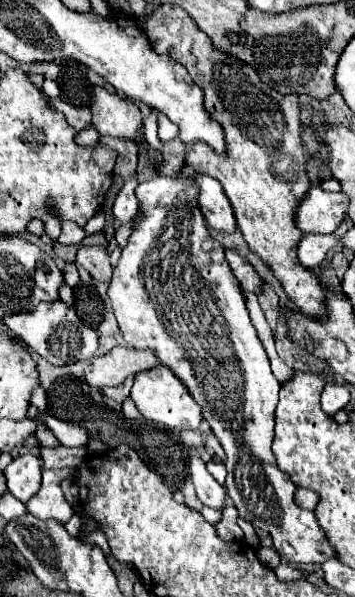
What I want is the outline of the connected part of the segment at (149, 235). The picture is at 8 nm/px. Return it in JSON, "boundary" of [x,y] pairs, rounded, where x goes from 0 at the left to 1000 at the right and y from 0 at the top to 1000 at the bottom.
{"boundary":[[[518,286],[490,296],[451,296],[389,310],[383,330],[394,357],[377,367],[372,394],[361,410],[344,417],[338,441],[321,447],[304,477],[304,501],[355,575],[383,585],[434,585],[451,605],[513,635],[546,672],[569,682],[575,702],[586,702],[637,755],[642,799],[631,816],[676,866],[721,886],[755,889],[772,903],[777,923],[800,930],[800,936],[823,943],[913,943],[941,933],[941,920],[930,920],[907,886],[896,886],[885,859],[856,856],[828,843],[828,822],[839,812],[806,789],[783,786],[766,759],[772,685],[783,678],[789,642],[766,628],[755,591],[704,538],[693,497],[637,437],[637,417],[586,390],[580,367],[558,343],[558,320],[546,290],[524,293]]]}

